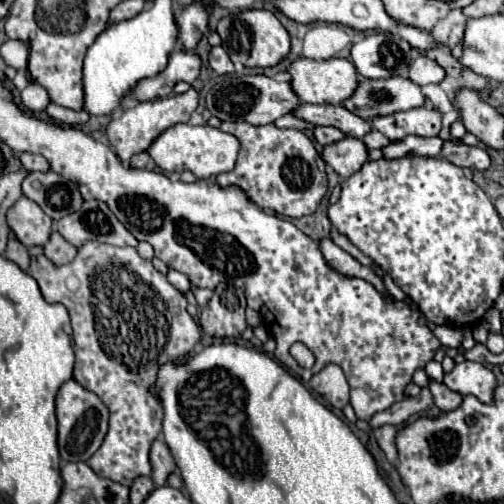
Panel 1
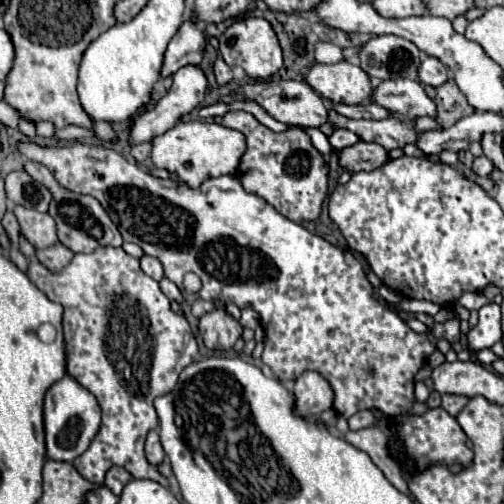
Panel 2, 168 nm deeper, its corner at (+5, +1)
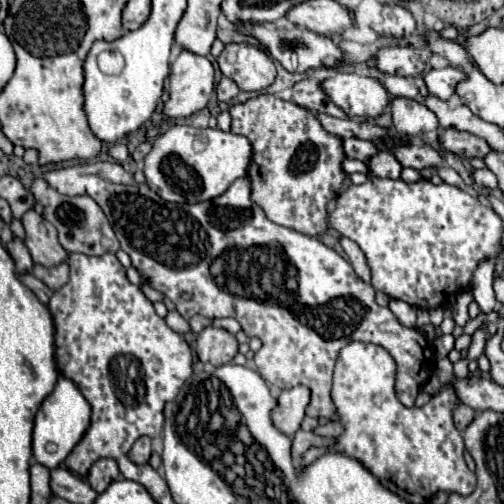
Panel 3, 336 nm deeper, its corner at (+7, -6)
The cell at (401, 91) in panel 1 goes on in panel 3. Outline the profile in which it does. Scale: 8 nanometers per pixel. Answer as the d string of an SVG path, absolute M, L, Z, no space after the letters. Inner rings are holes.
M396 96L390 102L390 110L392 110L394 128L402 134L418 136L420 132L438 128L436 114L428 106L416 102L416 100Z

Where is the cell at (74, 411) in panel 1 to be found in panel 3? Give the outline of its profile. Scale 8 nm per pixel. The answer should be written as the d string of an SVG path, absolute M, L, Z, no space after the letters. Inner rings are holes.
M60 376L56 388L52 390L50 396L46 396L46 400L42 402L38 414L36 414L36 426L34 426L34 434L32 434L32 452L34 458L48 466L50 470L58 468L66 456L74 450L74 446L82 440L84 432L90 426L90 416L92 408L88 404L88 400L84 400L84 396L80 394L80 390L76 388L76 384L72 384L72 380Z

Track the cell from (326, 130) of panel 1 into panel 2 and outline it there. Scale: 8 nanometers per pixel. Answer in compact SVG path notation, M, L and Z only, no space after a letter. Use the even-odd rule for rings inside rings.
M336 129L328 139L330 139L332 147L336 147L336 149L346 149L360 141L360 137L356 133L350 133L348 129Z

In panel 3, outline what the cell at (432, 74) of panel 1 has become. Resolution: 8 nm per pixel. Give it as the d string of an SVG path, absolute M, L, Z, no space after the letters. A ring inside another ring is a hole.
M452 66L424 72L424 82L426 82L428 92L442 98L442 100L446 100L454 94L454 88L460 80L464 80L464 72L460 72Z

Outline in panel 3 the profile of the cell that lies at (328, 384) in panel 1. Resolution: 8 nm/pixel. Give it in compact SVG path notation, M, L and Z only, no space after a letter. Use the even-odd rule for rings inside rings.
M294 386L290 390L284 390L278 396L278 406L272 410L272 422L274 426L294 436L300 430L302 420L306 418L306 408L310 404L310 390L306 386Z

